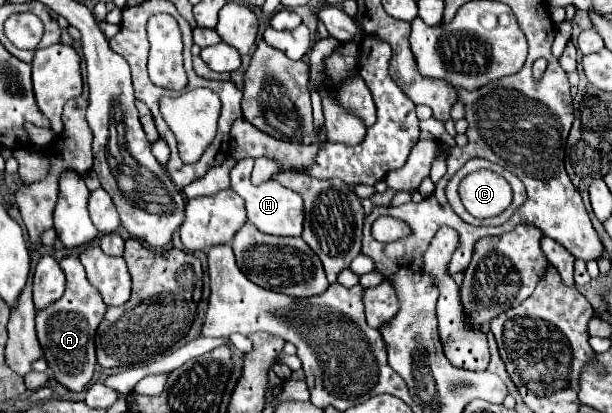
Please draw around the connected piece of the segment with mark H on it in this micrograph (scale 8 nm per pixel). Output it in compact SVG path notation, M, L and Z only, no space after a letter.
M241 159L237 165L231 169L231 189L245 201L245 211L247 219L263 233L267 235L287 235L287 237L301 237L303 231L303 199L295 191L283 187L275 179L269 179L261 185L253 185L249 175L251 175L253 161L251 159Z

